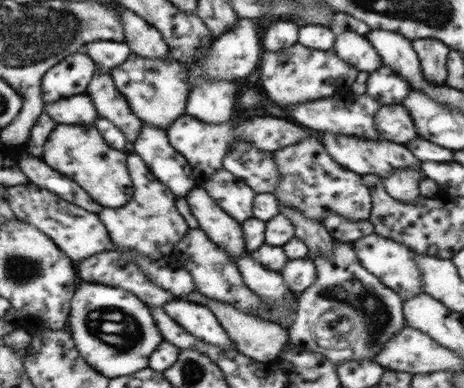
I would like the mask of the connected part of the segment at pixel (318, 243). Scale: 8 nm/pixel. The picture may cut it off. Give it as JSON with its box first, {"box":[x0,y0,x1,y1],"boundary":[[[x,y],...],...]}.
{"box":[279,205,334,256],"boundary":[[[279,205],[279,212],[293,223],[296,237],[309,247],[312,254],[328,256],[334,250],[334,238],[321,222],[285,205]]]}

